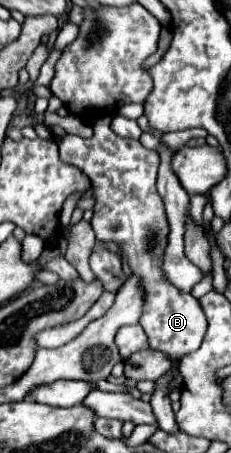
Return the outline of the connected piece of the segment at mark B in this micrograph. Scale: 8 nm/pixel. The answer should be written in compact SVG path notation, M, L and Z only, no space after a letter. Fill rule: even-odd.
M99 117L95 121L95 135L83 139L77 135L67 135L59 141L59 157L63 163L81 169L91 179L93 189L93 219L91 227L99 243L115 243L119 247L119 257L127 259L131 271L143 281L145 287L145 307L139 319L143 327L149 349L161 351L169 357L171 369L155 381L155 391L151 395L151 407L157 417L159 429L167 433L179 433L175 423L175 413L171 409L169 385L179 373L177 363L183 355L195 351L207 331L207 319L199 301L191 293L177 291L165 279L161 271L161 259L165 253L165 243L169 235L169 221L165 219L165 205L157 193L157 169L159 155L157 151L145 149L135 139L123 139L109 129L111 117Z

